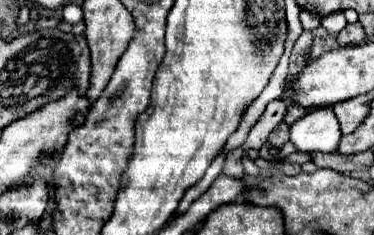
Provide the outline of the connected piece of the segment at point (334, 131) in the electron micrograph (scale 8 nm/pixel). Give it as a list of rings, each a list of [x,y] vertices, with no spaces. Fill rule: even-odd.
[[[333,109],[309,111],[291,125],[291,143],[305,153],[335,151],[341,139],[339,123]]]

